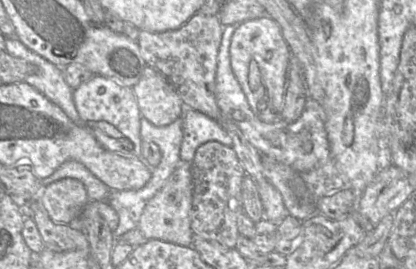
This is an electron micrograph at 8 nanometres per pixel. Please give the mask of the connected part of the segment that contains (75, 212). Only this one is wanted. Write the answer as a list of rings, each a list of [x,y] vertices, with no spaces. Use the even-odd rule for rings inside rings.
[[[72,178],[60,179],[43,187],[38,198],[49,218],[60,224],[74,224],[89,202],[84,185]]]

